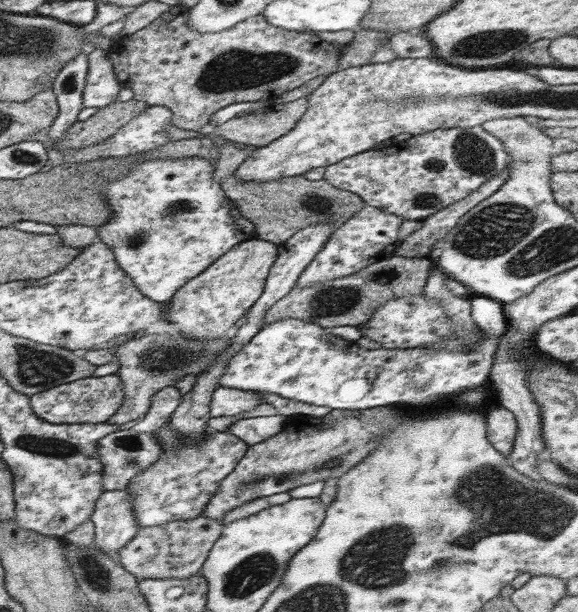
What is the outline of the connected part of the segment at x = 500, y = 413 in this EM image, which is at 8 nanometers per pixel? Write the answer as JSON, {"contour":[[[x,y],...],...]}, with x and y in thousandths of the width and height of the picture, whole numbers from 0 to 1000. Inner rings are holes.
{"contour":[[[860,658],[839,675],[848,722],[856,735],[881,748],[894,721],[896,690],[891,676]]]}

